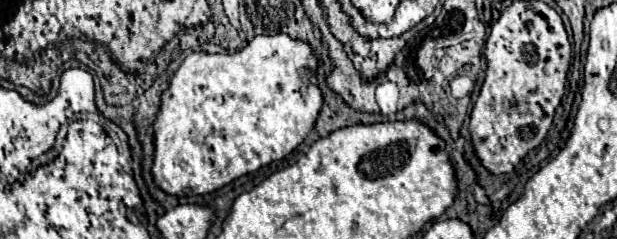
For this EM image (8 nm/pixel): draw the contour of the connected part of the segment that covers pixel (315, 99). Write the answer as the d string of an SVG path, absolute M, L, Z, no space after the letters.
M286 33L256 35L242 51L232 55L212 55L204 51L190 53L172 77L170 87L164 91L154 123L156 157L152 175L156 185L176 197L204 195L260 169L262 165L290 155L314 129L324 103L316 79L318 65L320 59L312 47Z

